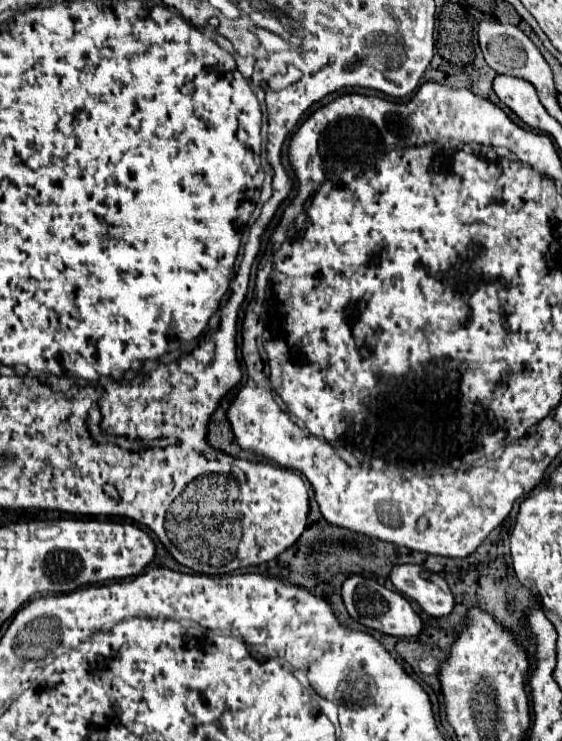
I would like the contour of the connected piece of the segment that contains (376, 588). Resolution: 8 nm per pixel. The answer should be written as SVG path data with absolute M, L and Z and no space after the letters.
M361 574L349 576L341 586L341 596L343 596L343 604L349 612L349 616L367 628L381 630L381 632L397 636L397 638L409 638L409 636L417 636L421 632L421 618L411 608L409 600L395 590L387 590L373 578L365 578Z

